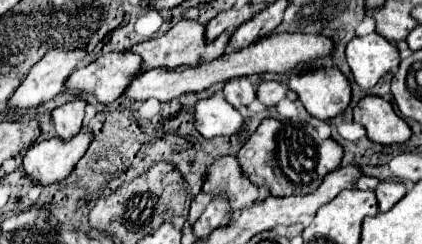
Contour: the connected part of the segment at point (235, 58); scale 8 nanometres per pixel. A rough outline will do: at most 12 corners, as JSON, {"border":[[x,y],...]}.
{"border":[[270,33],[178,69],[150,69],[130,99],[170,101],[252,73],[284,73],[328,55],[322,35]]}

